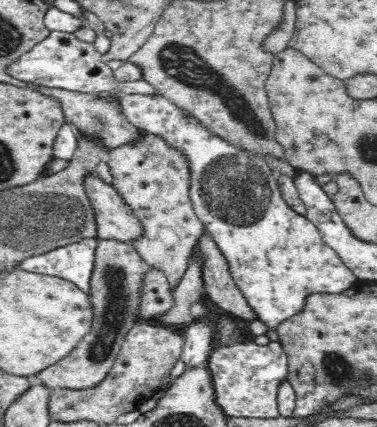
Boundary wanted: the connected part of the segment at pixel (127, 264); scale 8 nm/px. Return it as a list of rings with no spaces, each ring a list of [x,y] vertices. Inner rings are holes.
[[[97,236],[96,240],[98,247],[95,251],[89,292],[90,302],[94,307],[92,329],[64,359],[37,373],[40,383],[50,390],[56,390],[58,387],[64,389],[96,387],[112,369],[130,328],[141,320],[138,312],[140,291],[142,279],[146,271],[150,271],[150,266],[140,257],[132,243],[99,239]]]

